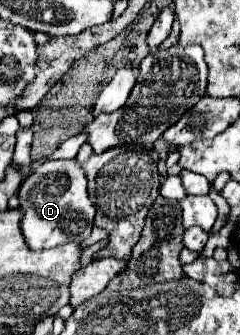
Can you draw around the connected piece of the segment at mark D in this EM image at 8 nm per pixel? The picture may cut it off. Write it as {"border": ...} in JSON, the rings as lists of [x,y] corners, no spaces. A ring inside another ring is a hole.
{"border":[[[52,159],[26,177],[18,191],[24,209],[22,233],[30,249],[50,249],[70,241],[84,241],[94,225],[96,207],[88,197],[88,179],[76,159]]]}

